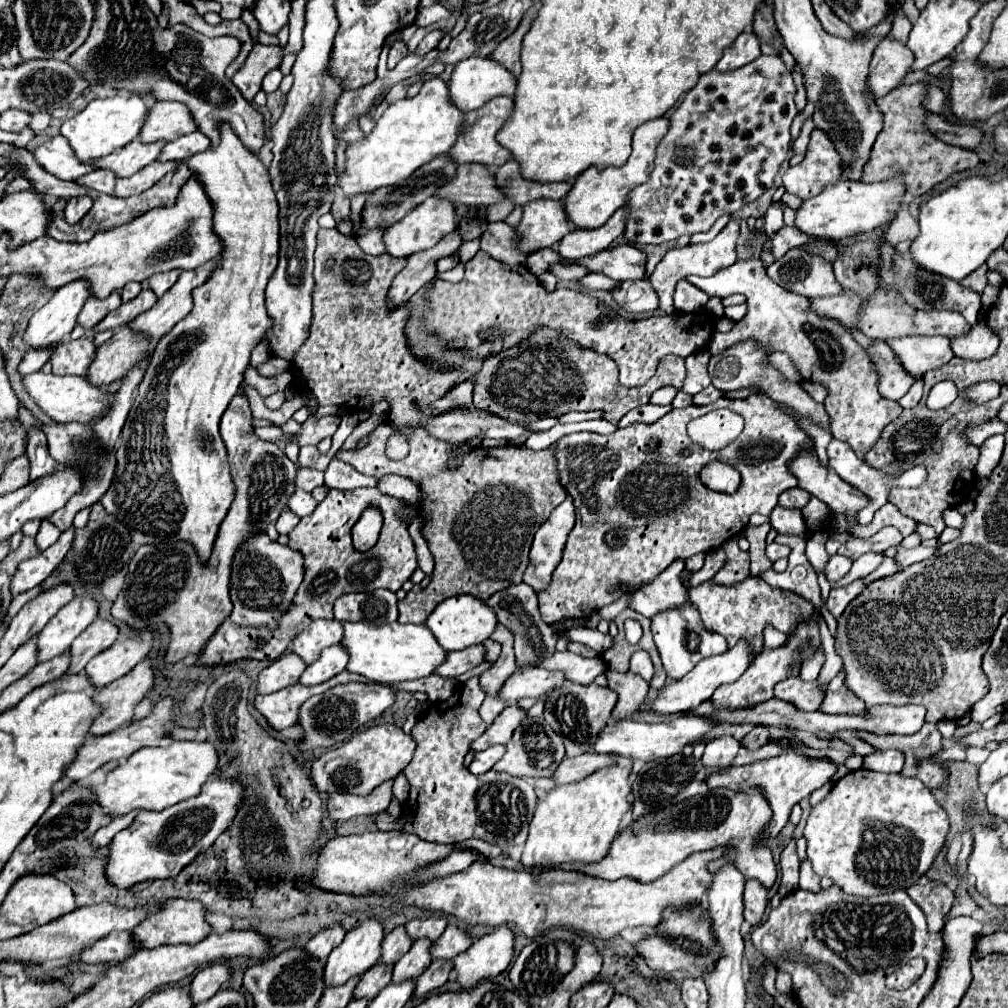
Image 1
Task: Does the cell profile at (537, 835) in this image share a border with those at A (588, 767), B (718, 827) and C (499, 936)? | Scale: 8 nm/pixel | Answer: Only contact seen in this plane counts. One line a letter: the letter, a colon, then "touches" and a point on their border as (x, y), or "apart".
A: touches (589, 775)
B: touches (591, 862)
C: apart

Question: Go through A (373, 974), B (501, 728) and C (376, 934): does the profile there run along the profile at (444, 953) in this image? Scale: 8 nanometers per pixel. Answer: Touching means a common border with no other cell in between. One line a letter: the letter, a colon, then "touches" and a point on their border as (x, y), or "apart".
A: apart
B: apart
C: apart

